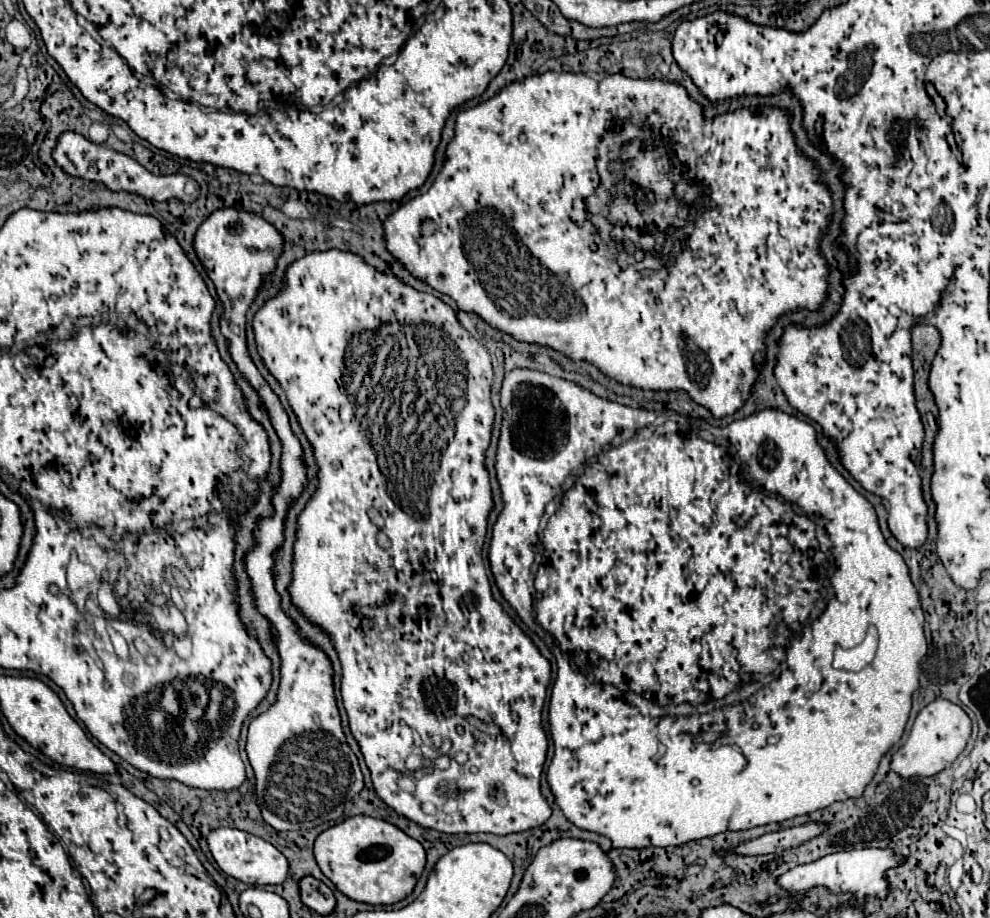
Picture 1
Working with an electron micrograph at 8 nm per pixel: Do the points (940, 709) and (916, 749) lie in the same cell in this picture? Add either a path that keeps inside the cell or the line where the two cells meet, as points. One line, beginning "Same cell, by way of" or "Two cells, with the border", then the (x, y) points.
Same cell, by way of (932, 729)

